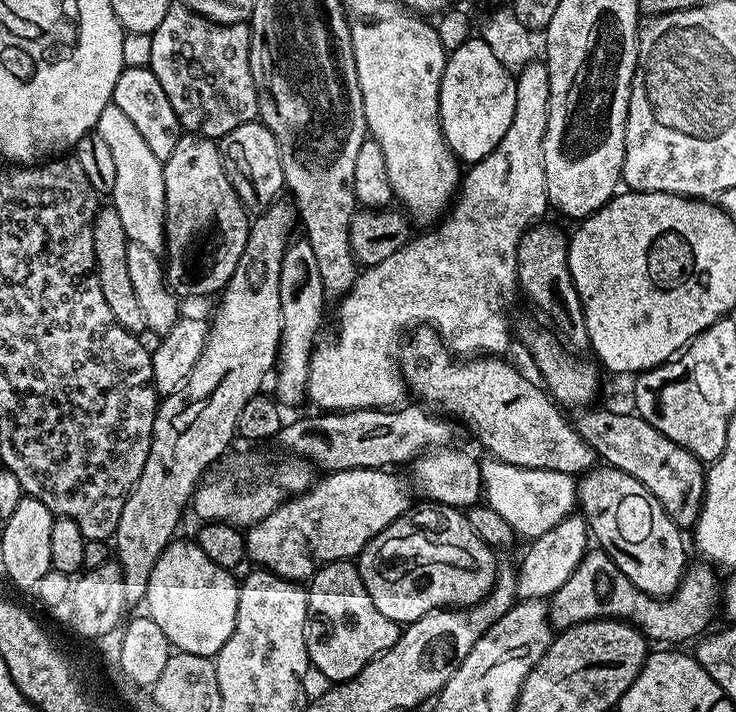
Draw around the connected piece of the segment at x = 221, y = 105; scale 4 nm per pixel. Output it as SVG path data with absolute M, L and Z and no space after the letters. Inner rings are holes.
M173 2L170 10L166 10L166 18L162 18L162 26L150 33L152 45L148 67L156 75L158 82L162 82L162 90L166 90L166 98L170 98L170 106L174 106L174 114L180 119L180 127L184 132L219 138L230 134L234 126L255 121L258 116L254 78L250 74L252 29L244 22L217 24L189 5L188 8L180 2Z

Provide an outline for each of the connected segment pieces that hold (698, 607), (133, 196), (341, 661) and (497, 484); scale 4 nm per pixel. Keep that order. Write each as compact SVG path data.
M590 550L584 555L582 562L578 562L578 570L574 570L574 574L570 574L570 578L566 578L562 590L558 590L550 598L548 619L552 621L553 629L556 630L572 628L587 620L624 620L628 624L634 625L649 641L657 640L660 643L657 645L660 646L680 646L683 645L680 644L683 640L693 639L692 641L695 641L705 631L703 628L707 626L708 619L712 616L712 603L716 600L715 574L717 575L717 573L711 567L703 567L689 567L676 591L667 598L659 598L638 590L638 586L634 586L634 582L630 582L630 578L626 578L626 574L622 574L622 570L618 570L618 566L614 566L614 562L603 550Z
M108 104L106 110L102 110L94 132L102 138L102 142L106 142L106 146L110 146L110 154L114 157L116 177L114 190L110 194L110 204L118 210L118 218L122 218L122 226L129 241L144 246L151 252L163 253L166 206L163 163L154 158L154 154L143 141L142 134L138 134L134 122L130 122L130 118L126 118L126 114L122 114L116 104Z
M336 560L333 564L325 564L310 577L306 584L308 593L308 613L306 614L306 650L308 663L316 667L331 682L354 680L374 658L378 658L386 650L398 642L402 628L395 624L378 606L374 606L374 598L370 598L364 589L360 577L360 569L352 560Z
M484 458L479 461L482 496L489 508L506 518L517 537L544 538L577 507L577 477L561 472L519 468L501 460Z

